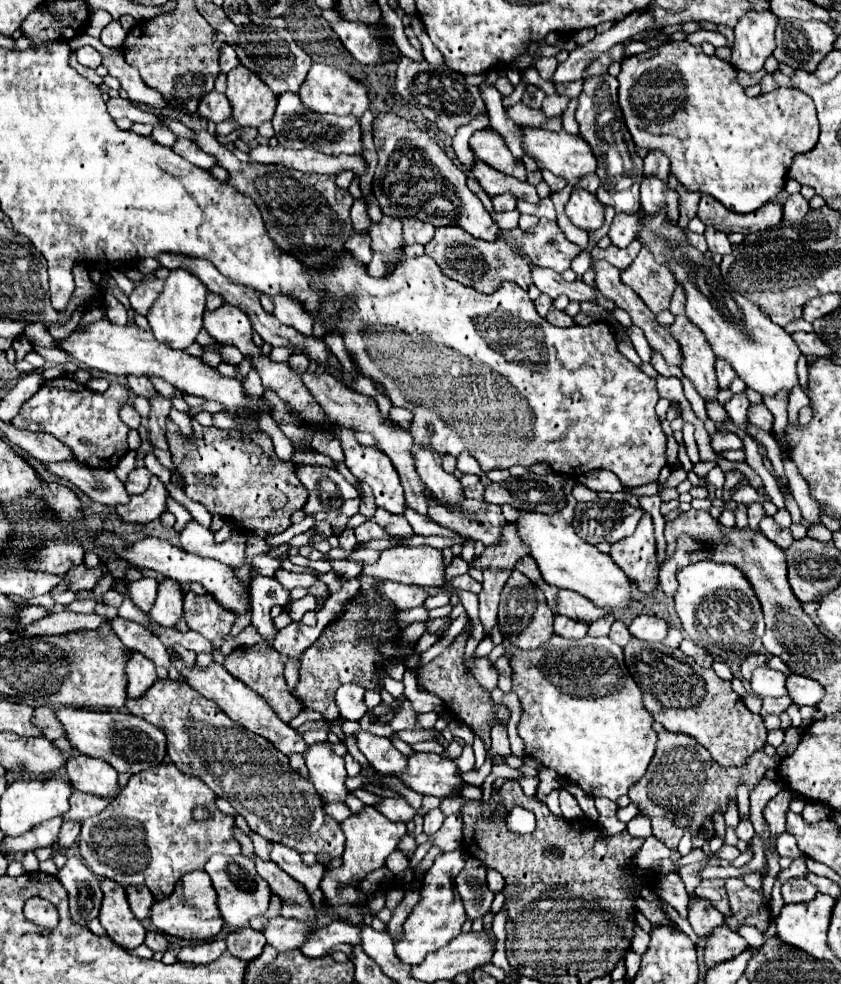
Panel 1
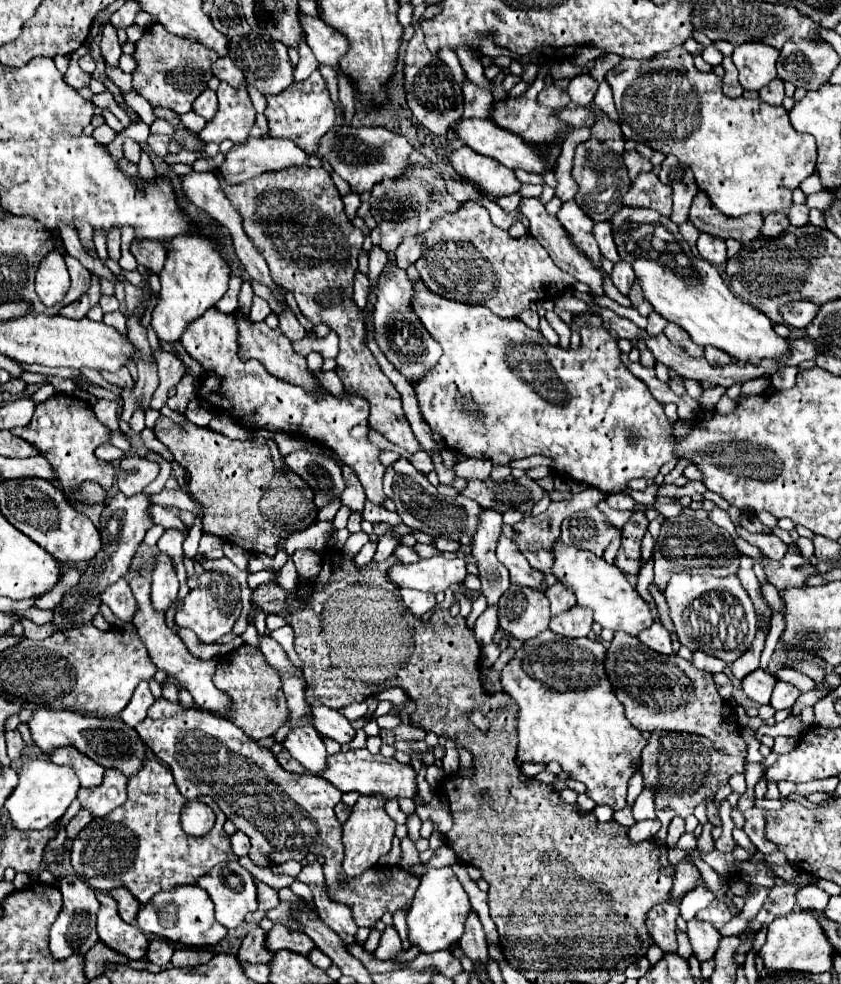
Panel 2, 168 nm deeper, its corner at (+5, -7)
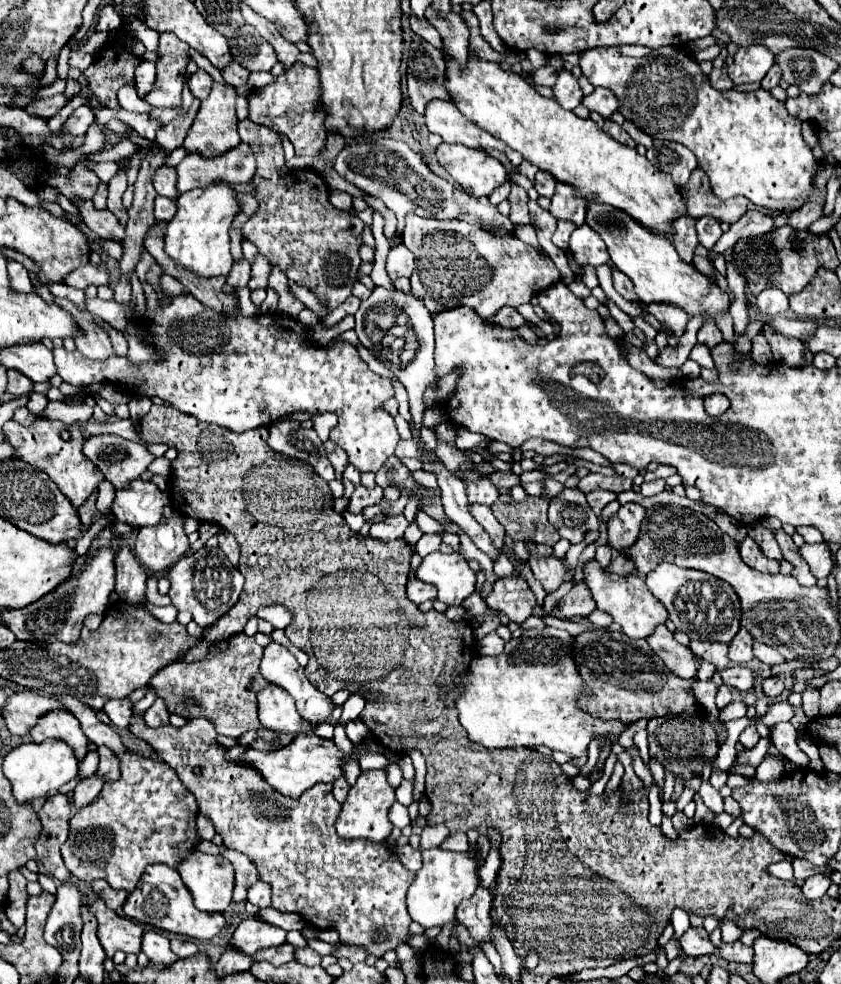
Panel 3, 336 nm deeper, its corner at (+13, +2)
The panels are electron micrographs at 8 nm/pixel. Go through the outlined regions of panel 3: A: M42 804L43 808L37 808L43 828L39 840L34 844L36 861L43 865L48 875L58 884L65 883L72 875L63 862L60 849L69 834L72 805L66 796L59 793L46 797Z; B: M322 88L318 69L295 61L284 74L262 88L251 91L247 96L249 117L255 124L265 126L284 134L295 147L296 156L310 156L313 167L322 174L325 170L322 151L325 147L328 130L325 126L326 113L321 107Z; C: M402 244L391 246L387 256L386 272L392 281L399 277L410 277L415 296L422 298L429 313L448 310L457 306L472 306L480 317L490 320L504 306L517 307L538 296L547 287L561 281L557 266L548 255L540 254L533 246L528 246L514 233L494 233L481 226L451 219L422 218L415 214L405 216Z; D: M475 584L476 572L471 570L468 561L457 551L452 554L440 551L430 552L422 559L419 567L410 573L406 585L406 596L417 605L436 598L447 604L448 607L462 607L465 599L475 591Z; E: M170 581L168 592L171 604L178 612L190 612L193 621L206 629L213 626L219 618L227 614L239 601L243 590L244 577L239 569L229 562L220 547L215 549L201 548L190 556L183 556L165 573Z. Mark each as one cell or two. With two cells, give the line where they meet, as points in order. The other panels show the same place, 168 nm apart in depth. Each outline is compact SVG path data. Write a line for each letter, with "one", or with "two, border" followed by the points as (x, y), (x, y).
A: one
B: one
C: two, border (402, 244), (414, 257), (410, 277)
D: two, border (409, 578), (413, 577), (432, 584), (436, 591), (436, 597)
E: one

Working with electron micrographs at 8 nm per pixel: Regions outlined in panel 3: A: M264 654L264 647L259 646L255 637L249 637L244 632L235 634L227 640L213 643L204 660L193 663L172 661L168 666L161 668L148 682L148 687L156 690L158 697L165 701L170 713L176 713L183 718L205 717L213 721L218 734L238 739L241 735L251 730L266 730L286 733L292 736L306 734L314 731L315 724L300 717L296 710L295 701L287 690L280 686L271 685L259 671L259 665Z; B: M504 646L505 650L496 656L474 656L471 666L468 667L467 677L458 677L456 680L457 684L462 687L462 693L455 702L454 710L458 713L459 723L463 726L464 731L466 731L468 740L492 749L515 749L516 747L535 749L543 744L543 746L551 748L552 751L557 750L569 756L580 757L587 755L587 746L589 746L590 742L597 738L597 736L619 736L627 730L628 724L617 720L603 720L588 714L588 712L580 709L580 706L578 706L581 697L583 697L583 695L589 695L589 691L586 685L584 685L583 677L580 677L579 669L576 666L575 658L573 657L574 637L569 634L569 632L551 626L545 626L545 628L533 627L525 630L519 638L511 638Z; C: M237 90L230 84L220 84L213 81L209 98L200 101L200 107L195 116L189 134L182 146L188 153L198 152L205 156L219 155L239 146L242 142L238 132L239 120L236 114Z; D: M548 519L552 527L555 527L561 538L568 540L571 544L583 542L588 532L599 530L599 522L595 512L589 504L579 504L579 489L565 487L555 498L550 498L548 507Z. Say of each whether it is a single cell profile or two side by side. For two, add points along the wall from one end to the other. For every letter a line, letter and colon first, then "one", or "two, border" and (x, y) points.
A: two, border (270, 683), (261, 689), (256, 696), (257, 717), (261, 729)
B: one
C: one
D: one

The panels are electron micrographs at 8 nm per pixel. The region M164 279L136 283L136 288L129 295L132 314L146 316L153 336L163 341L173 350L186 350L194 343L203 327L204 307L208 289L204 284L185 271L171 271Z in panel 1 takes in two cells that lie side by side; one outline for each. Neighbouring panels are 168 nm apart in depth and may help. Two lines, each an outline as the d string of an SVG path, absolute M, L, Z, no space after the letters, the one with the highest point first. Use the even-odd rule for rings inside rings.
M171 271L165 280L163 292L152 304L146 318L156 339L163 341L173 350L186 350L194 343L203 327L204 307L208 289L204 284L185 271Z
M164 279L136 283L136 288L134 288L132 294L129 295L130 312L132 312L132 314L136 313L146 316L152 304L156 302L158 296L163 292L164 285Z

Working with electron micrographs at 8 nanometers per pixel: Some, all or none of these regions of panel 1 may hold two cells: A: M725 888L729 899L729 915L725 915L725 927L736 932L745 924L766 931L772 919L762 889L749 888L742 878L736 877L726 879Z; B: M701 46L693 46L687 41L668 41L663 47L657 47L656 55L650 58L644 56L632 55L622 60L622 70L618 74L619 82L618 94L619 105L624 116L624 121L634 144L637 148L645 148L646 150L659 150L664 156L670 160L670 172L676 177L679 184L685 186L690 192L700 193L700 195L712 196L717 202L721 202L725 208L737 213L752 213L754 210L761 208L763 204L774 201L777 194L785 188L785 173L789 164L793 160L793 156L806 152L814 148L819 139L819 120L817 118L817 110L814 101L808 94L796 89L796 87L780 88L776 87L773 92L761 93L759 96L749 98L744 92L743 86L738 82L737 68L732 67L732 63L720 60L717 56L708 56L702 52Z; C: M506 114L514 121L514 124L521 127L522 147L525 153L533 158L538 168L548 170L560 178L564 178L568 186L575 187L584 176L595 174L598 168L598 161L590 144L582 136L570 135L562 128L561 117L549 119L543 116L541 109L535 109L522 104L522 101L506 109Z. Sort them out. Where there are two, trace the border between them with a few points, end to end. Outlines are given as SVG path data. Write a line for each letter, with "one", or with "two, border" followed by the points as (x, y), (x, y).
A: one
B: one
C: two, border (521, 129), (523, 127), (542, 127), (551, 130), (561, 129)

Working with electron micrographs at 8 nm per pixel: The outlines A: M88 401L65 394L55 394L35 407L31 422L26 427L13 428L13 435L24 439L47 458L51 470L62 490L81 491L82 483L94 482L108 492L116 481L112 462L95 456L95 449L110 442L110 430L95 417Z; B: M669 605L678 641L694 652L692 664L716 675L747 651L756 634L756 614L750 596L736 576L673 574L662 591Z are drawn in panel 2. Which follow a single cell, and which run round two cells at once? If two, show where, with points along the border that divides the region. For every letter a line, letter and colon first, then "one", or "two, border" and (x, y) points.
A: one
B: two, border (693, 650), (702, 650), (706, 654), (720, 658), (728, 665)

